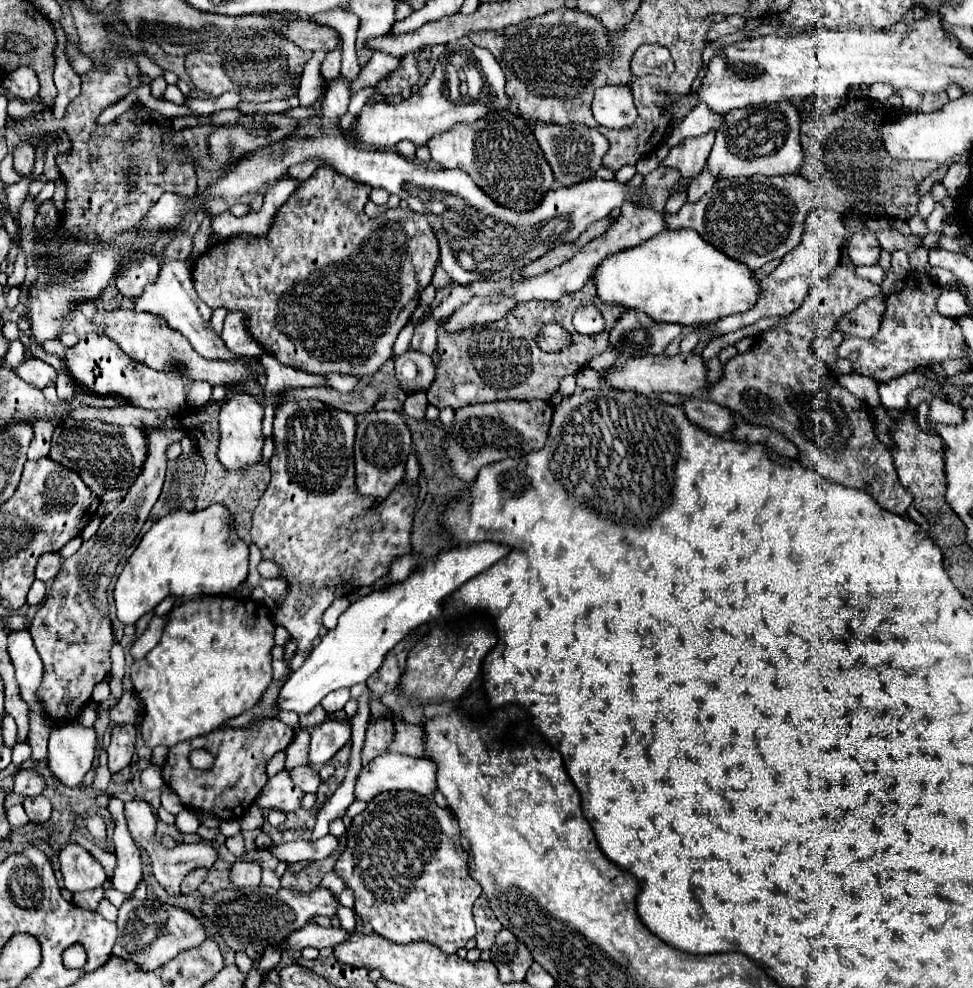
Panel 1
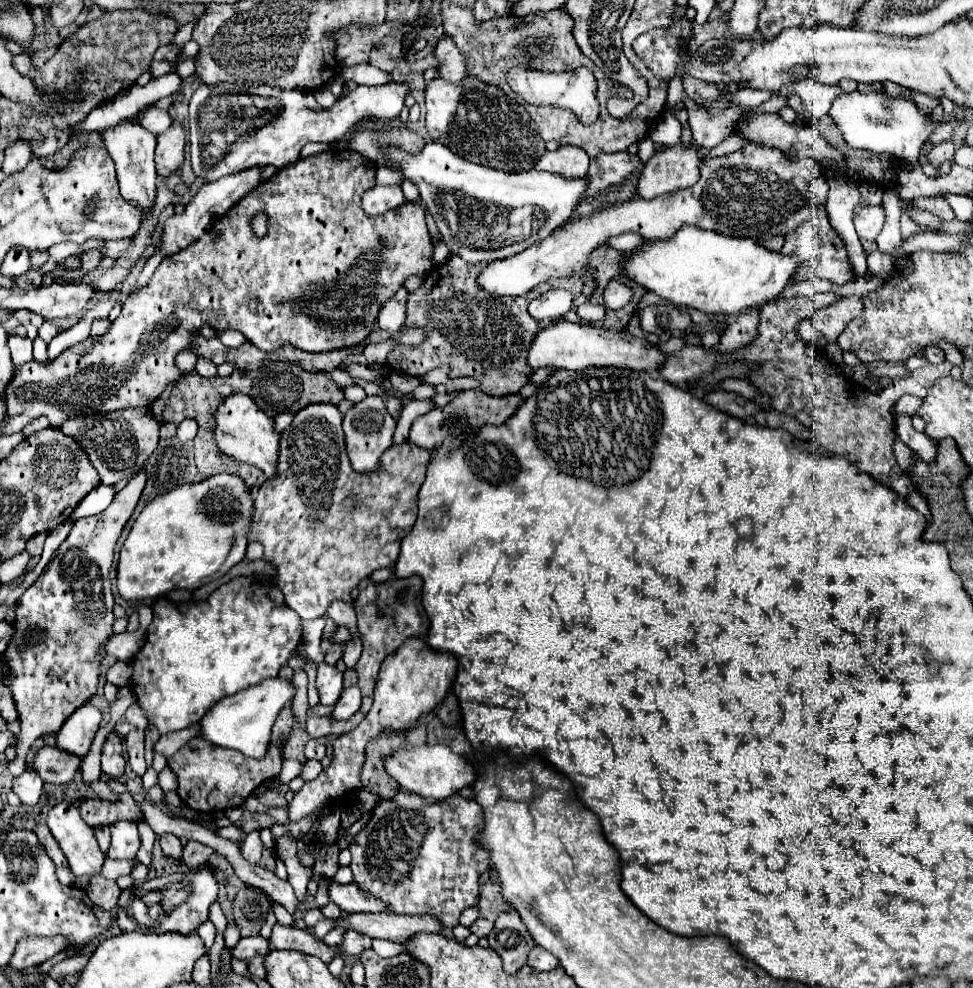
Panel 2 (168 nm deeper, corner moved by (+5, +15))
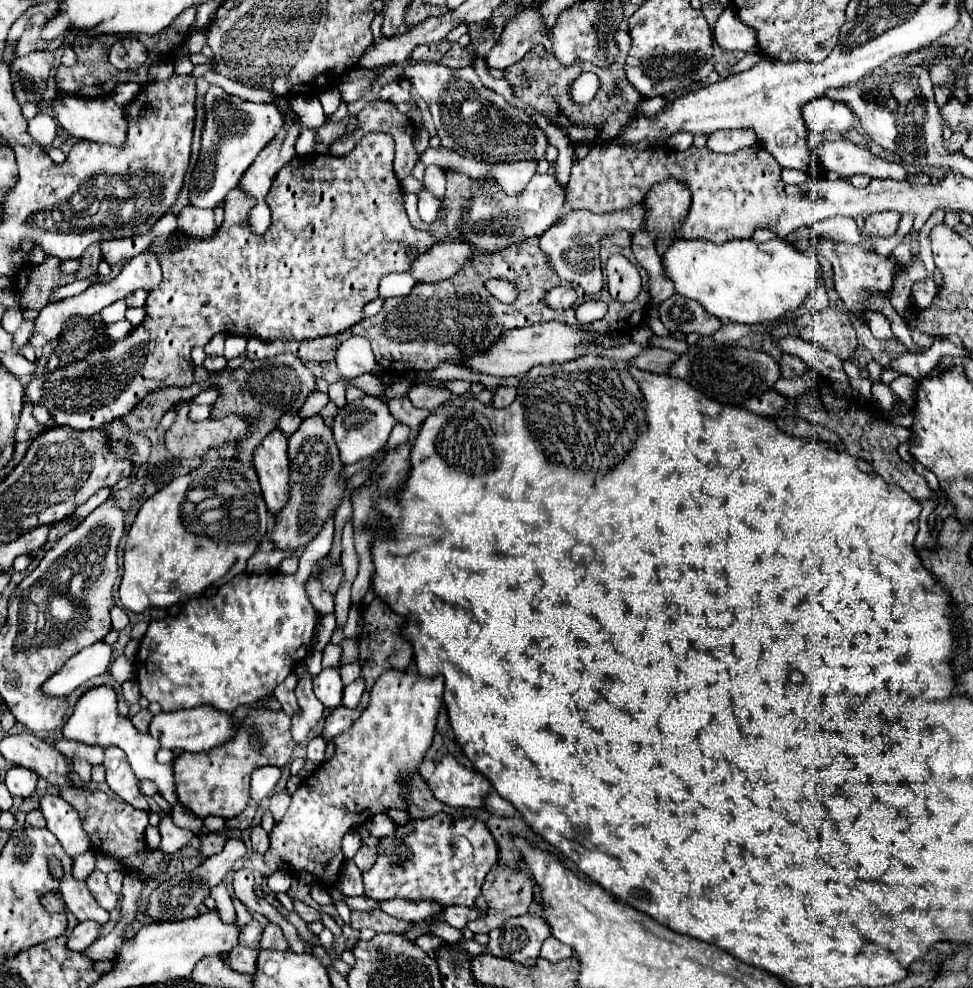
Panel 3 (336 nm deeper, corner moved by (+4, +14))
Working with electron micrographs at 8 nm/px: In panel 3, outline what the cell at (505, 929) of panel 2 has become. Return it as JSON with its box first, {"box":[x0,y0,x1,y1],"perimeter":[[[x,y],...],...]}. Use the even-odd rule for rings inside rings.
{"box":[489,916,549,966],"perimeter":[[[513,916],[489,934],[489,952],[523,966],[533,966],[547,936],[549,924],[541,916]]]}

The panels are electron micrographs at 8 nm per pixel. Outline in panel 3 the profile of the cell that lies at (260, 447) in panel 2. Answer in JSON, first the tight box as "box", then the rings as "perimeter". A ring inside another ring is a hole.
{"box":[253,430,289,514],"perimeter":[[[271,430],[253,450],[253,462],[263,490],[263,498],[271,514],[277,514],[289,494],[289,460],[287,438],[281,430]]]}

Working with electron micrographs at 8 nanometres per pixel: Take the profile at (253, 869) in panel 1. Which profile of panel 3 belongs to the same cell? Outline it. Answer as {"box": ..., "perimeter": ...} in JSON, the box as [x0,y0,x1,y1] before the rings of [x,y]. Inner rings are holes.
{"box":[251,826,269,854],"perimeter":[[[255,826],[251,830],[251,844],[253,844],[253,850],[255,852],[265,854],[269,850],[269,834],[261,826]]]}

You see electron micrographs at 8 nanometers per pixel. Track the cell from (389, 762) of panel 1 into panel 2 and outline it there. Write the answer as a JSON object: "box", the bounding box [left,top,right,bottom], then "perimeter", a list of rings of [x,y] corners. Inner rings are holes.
{"box":[384,745,476,801],"perimeter":[[[422,745],[414,749],[404,747],[400,753],[386,757],[384,763],[388,775],[394,777],[402,785],[402,789],[432,801],[448,799],[476,781],[476,769],[472,767],[472,763],[466,757],[452,753],[446,745]]]}

